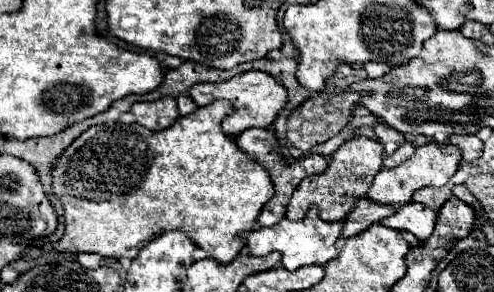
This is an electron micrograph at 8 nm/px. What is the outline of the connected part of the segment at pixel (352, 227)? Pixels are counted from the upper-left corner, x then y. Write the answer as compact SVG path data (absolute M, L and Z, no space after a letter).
M359 198L357 204L347 212L343 220L341 238L349 238L353 234L359 234L361 230L369 228L373 222L379 222L381 218L393 214L393 206L377 206L375 202L369 202L367 198Z

